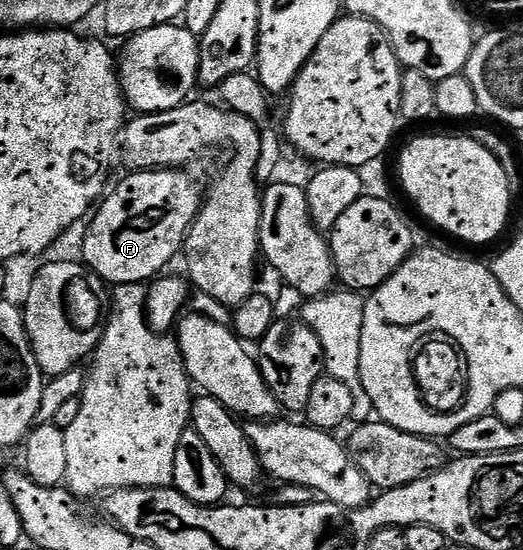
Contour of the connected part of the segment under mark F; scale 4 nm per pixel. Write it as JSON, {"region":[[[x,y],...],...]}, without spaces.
{"region":[[[157,169],[131,175],[99,202],[84,237],[83,264],[112,287],[148,283],[163,274],[164,268],[181,256],[190,227],[202,208],[202,189],[200,193],[184,171]]]}

